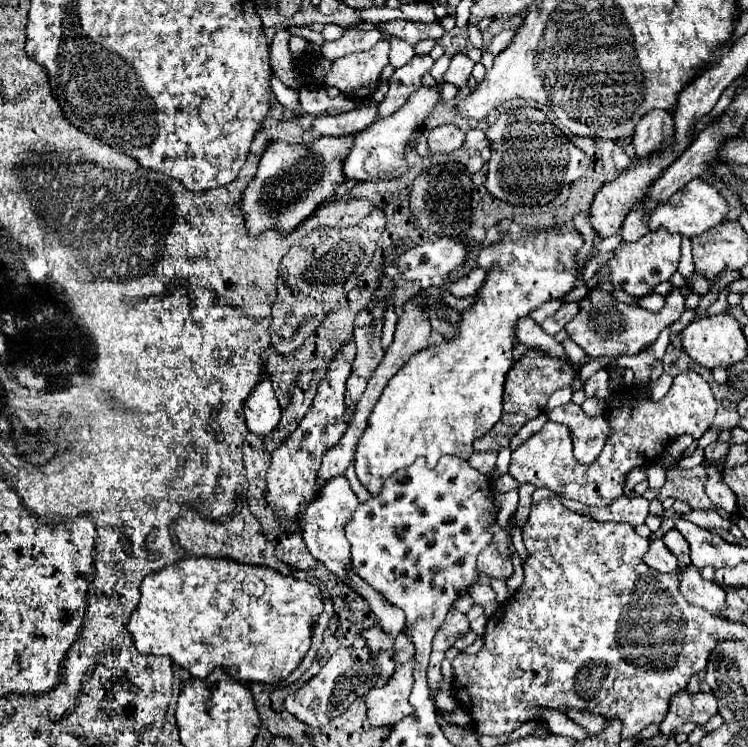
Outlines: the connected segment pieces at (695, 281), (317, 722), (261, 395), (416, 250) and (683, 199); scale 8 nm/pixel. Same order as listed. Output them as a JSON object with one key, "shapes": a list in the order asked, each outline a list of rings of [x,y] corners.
{"shapes":[[[[696,273],[686,281],[686,285],[688,285],[694,293],[698,293],[698,295],[706,295],[706,291],[710,289],[708,283],[704,283],[704,279],[700,279],[700,275],[696,275]]],[[[342,647],[328,659],[328,663],[320,669],[318,675],[306,681],[296,693],[286,697],[284,707],[300,721],[306,721],[310,727],[322,727],[330,719],[342,715],[354,699],[366,695],[372,687],[384,685],[392,673],[394,673],[392,651],[380,651],[376,655],[370,655],[368,661],[356,661],[352,657],[352,651]]],[[[266,371],[260,375],[260,383],[256,383],[252,395],[248,395],[244,403],[244,417],[248,429],[256,435],[270,433],[280,421],[280,405]]],[[[450,239],[428,241],[402,253],[398,259],[400,275],[408,281],[420,281],[422,285],[436,285],[446,273],[454,271],[466,261],[466,245]]],[[[692,179],[678,193],[674,193],[670,201],[666,201],[664,205],[658,205],[654,209],[654,213],[650,215],[648,227],[650,227],[650,231],[654,231],[658,227],[664,227],[670,233],[678,231],[680,235],[686,235],[688,239],[694,239],[696,235],[702,235],[704,231],[722,223],[726,217],[728,217],[728,201],[724,199],[724,195],[716,187],[708,185],[706,181]]]]}

